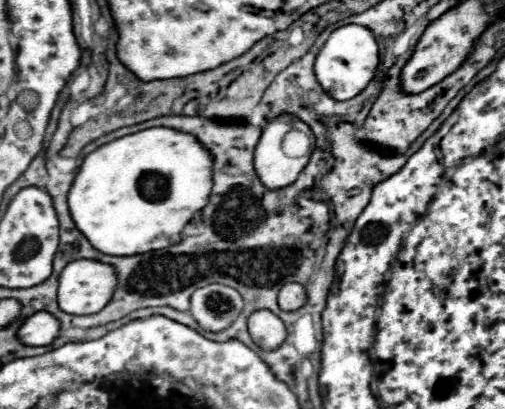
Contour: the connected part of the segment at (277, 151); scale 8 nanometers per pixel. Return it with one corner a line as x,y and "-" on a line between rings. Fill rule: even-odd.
280,115
266,125
256,145
254,169
264,187
270,191
292,185
308,163
308,155
288,157
284,153
282,139
290,129
300,129
302,133
310,135
310,127
300,119
296,119
294,115

